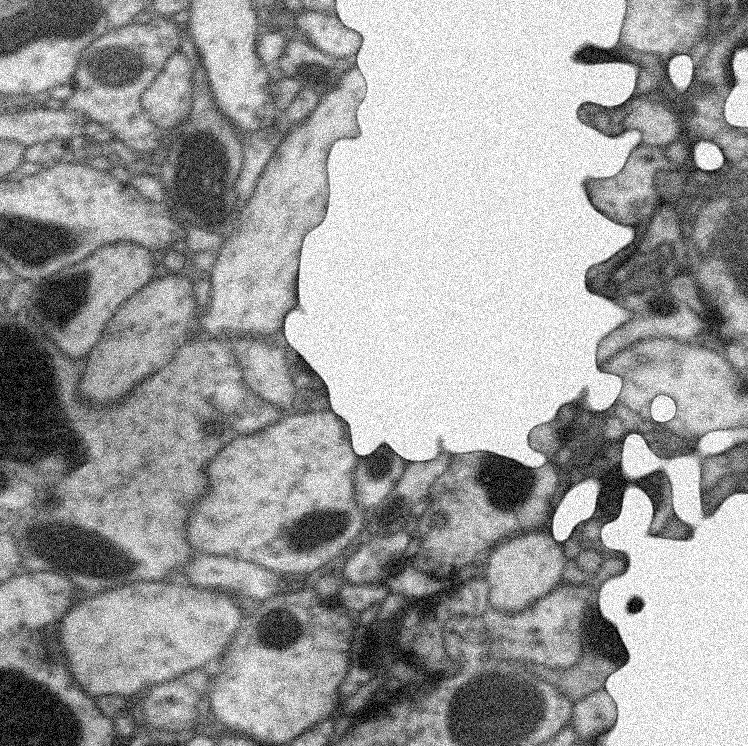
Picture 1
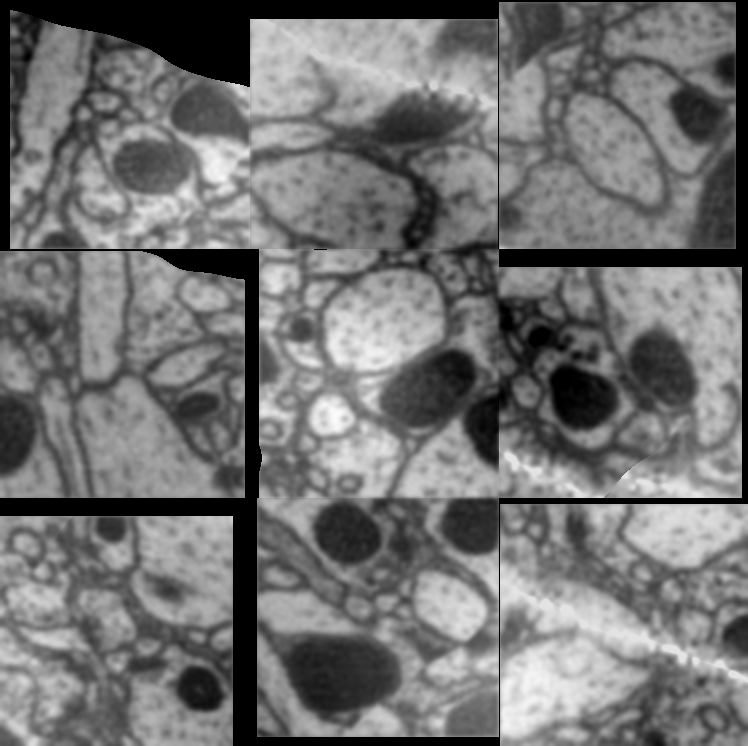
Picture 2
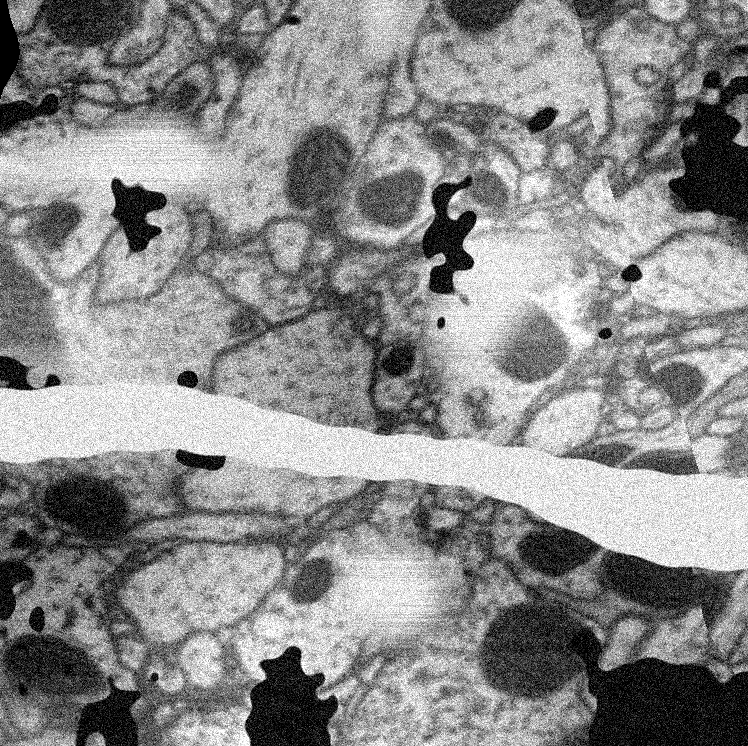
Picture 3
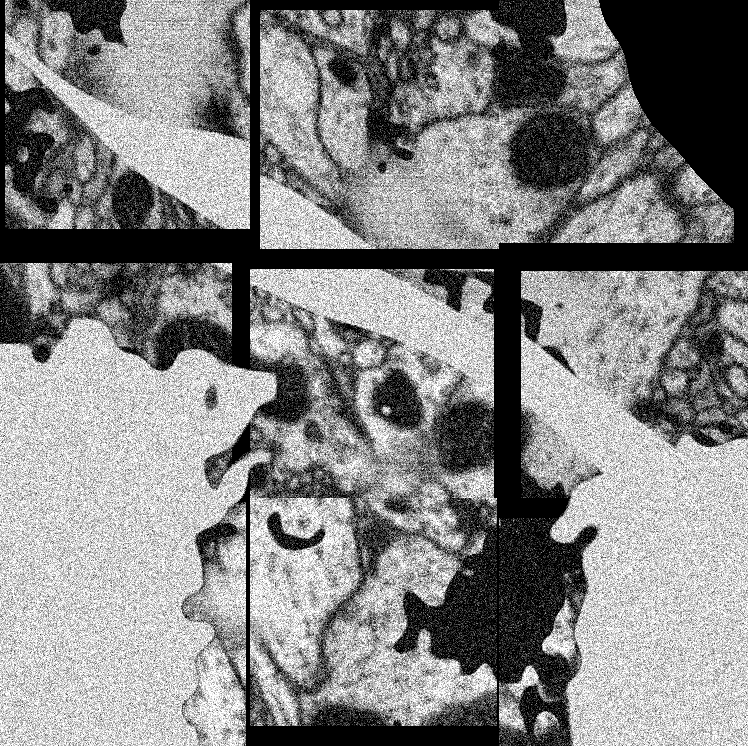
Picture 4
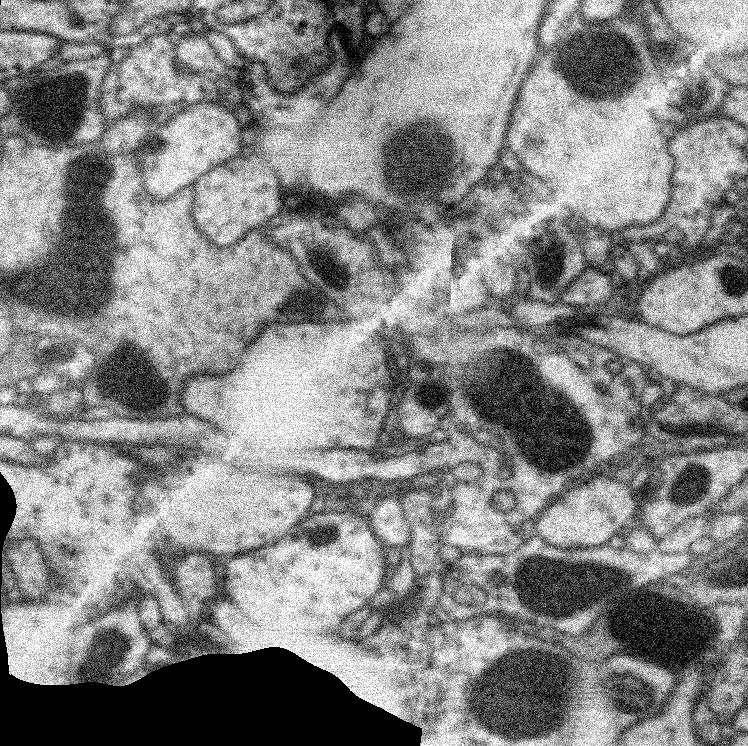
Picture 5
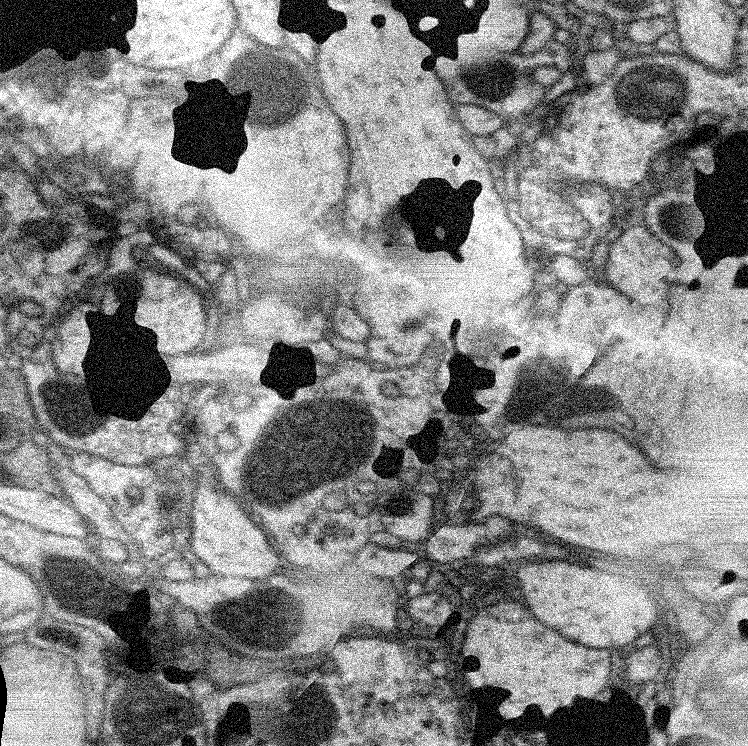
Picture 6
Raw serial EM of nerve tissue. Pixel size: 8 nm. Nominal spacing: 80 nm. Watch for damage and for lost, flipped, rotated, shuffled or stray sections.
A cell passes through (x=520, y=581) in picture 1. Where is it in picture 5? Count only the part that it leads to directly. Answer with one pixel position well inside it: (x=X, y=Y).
(x=586, y=517)

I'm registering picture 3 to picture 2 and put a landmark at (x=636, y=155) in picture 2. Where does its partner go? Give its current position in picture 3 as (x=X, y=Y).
(x=113, y=268)

